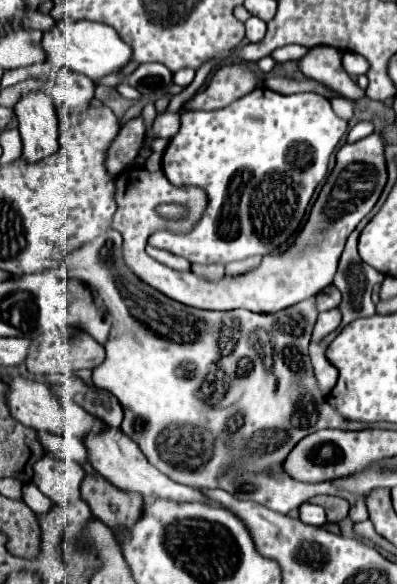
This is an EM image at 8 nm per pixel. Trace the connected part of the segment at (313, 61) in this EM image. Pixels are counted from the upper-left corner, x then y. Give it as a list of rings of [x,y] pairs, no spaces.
[[[309,48],[309,54],[305,54],[299,60],[299,70],[317,82],[323,82],[337,90],[341,96],[349,100],[359,100],[365,96],[365,90],[361,90],[351,76],[343,70],[341,64],[341,52],[337,48]]]

